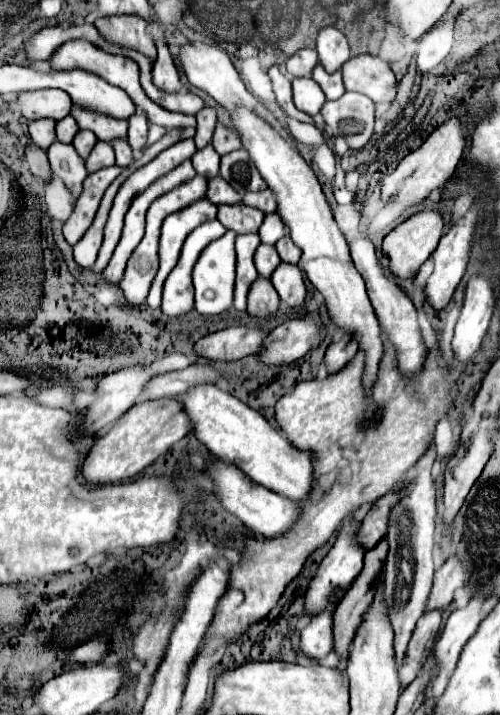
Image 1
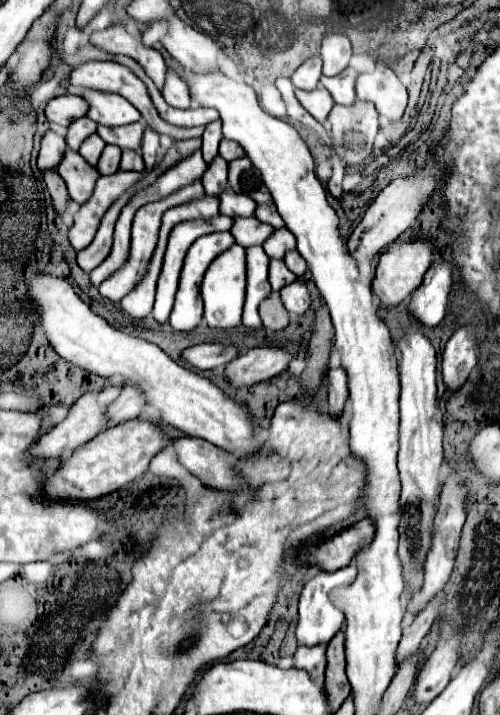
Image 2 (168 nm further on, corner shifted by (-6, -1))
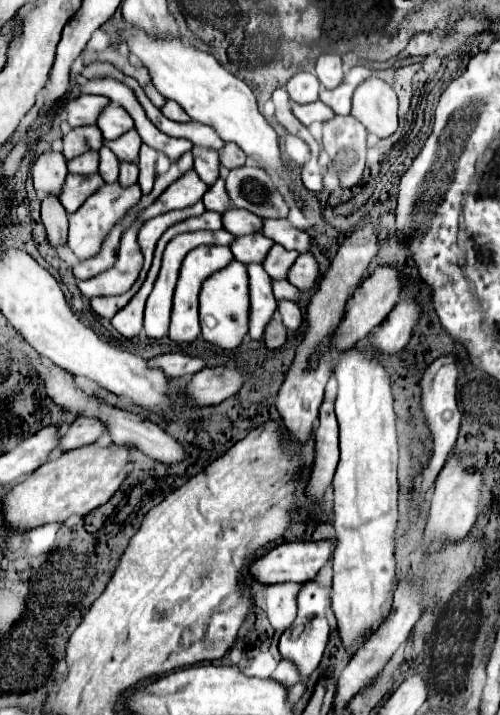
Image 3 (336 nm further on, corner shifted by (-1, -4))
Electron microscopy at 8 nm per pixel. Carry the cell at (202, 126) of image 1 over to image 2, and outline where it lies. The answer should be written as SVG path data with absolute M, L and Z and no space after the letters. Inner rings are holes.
M215 120L211 124L205 126L205 132L203 132L203 146L201 146L201 152L203 152L203 158L207 164L213 162L213 158L217 156L217 150L219 150L219 142L221 142L221 120Z

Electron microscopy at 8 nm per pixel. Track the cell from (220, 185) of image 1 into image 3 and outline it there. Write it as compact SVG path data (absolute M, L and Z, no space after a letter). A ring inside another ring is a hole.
M230 207L226 213L222 213L222 223L224 223L224 229L236 237L262 229L262 219L258 215L246 211L246 209L234 209L234 207Z

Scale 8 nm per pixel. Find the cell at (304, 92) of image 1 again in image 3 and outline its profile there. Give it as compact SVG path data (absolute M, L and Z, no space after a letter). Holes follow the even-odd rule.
M314 101L314 103L306 103L306 105L300 105L300 103L292 103L292 113L308 127L312 125L314 121L328 121L330 117L334 117L334 111L324 105L322 101Z

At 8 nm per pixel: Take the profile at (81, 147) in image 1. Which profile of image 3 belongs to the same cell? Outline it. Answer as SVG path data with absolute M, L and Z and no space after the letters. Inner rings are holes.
M86 151L72 161L68 161L68 171L70 173L80 173L80 175L92 175L98 171L98 151Z

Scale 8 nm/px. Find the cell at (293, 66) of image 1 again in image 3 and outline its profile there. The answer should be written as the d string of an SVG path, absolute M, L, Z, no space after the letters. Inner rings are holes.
M312 71L296 73L286 85L286 91L290 93L290 99L296 101L296 103L316 101L318 99L318 89L320 89L320 81Z

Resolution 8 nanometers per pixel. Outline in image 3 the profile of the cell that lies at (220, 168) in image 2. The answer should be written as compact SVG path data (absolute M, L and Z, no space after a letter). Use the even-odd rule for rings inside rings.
M218 177L214 185L208 187L208 191L204 193L202 197L204 205L208 211L218 211L218 213L224 213L226 209L230 209L230 197L226 197L226 189L224 189L224 179Z

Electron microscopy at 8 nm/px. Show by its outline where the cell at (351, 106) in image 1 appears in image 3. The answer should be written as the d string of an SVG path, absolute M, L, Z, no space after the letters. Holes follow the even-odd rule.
M336 115L324 123L324 149L332 157L330 167L340 179L340 187L354 187L366 161L366 127L350 115Z

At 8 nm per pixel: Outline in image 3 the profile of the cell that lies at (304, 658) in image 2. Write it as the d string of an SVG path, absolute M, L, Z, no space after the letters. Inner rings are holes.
M282 659L278 663L276 671L272 673L272 679L282 681L282 685L286 685L286 689L290 689L290 691L294 691L294 687L298 685L298 681L302 681L302 677L298 673L298 667L292 661L288 661L288 659Z

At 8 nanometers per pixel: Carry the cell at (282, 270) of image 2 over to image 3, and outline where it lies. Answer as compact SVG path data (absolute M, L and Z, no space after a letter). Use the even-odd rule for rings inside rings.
M274 279L272 281L272 289L274 289L274 297L280 301L280 299L290 299L290 301L298 301L300 297L300 291L290 285L286 279Z

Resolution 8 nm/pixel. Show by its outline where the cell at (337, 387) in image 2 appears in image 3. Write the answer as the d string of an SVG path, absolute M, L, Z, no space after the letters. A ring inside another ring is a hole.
M324 399L320 407L320 425L316 431L316 457L312 477L308 483L308 495L320 499L330 485L338 465L338 423L334 415L334 403Z

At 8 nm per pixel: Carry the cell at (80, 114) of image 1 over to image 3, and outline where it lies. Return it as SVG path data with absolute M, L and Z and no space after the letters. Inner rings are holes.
M130 129L130 131L126 131L124 135L120 135L114 141L104 141L104 145L110 147L120 161L136 161L142 139L138 137L136 129Z

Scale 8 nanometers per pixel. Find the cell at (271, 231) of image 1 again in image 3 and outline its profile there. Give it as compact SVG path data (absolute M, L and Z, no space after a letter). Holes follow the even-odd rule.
M274 243L266 259L262 261L262 267L270 277L286 277L286 269L290 269L296 257L298 257L298 251L288 251L282 245Z

